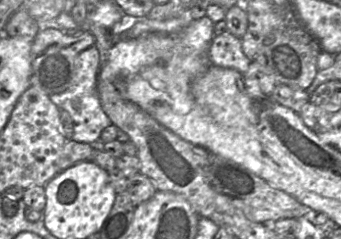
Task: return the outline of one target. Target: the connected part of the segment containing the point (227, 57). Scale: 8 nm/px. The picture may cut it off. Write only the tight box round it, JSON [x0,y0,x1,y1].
[208,31,251,74]

